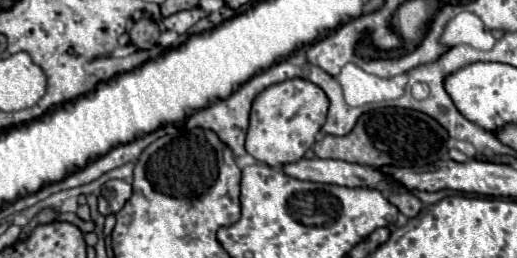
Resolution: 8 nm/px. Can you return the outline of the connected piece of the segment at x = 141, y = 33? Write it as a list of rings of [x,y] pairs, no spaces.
[[[141,17],[129,29],[131,43],[137,45],[137,49],[151,49],[155,45],[155,41],[159,39],[159,35],[161,35],[159,25],[151,17]]]

